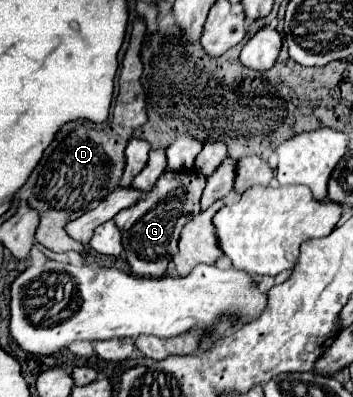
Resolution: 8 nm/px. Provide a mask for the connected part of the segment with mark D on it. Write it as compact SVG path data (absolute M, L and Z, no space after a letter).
M138 16L132 24L132 38L128 52L124 56L124 66L120 72L120 90L118 98L112 110L112 118L104 124L94 122L68 122L56 140L52 142L52 148L46 152L38 166L38 178L32 190L32 196L28 198L28 204L40 212L40 224L36 230L36 240L44 244L52 252L86 252L86 248L72 240L64 226L70 220L80 218L88 210L96 208L110 192L118 188L118 182L122 178L126 156L124 148L132 134L146 124L146 112L144 112L144 90L140 84L142 76L142 62L140 62L140 46L142 38L146 36L146 18Z

